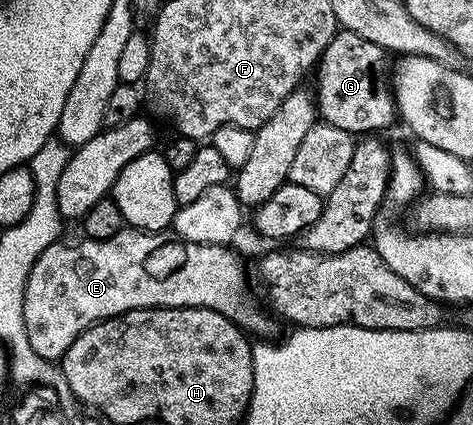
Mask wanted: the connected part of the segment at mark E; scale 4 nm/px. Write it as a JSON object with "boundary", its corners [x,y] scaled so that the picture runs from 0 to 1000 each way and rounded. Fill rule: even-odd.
{"boundary":[[[271,534],[224,567],[171,562],[165,576],[104,576],[66,628],[49,694],[49,760],[66,826],[114,854],[127,852],[142,816],[150,816],[163,791],[190,765],[279,727],[452,727],[463,732],[463,741],[495,755],[520,786],[545,784],[552,798],[571,791],[579,755],[535,701],[518,624],[493,581],[404,572],[355,546],[307,548]]]}

